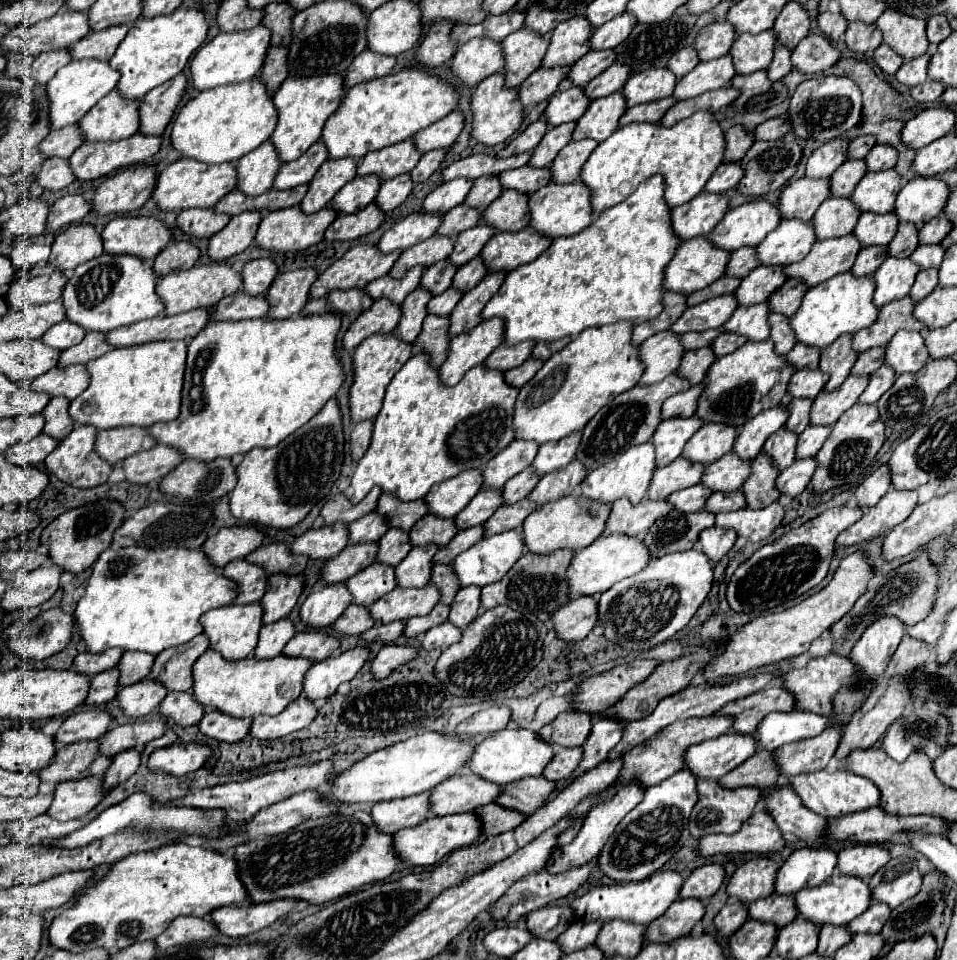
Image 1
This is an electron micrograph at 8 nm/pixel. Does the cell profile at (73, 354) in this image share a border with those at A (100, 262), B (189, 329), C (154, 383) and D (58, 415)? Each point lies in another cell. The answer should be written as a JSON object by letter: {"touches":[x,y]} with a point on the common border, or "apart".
{"A":{"touches":[97,331]},"B":{"touches":[108,342]},"C":{"touches":[100,356]},"D":"apart"}

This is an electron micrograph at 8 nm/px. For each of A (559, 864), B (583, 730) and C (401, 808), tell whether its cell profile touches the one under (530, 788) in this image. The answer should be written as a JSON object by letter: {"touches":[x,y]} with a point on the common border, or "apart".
{"A":"apart","B":"apart","C":"apart"}

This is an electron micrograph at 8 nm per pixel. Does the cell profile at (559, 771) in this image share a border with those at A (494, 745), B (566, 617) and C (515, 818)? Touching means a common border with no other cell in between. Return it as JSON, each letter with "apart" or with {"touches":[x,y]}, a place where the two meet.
{"A":{"touches":[549,760]},"B":"apart","C":"apart"}

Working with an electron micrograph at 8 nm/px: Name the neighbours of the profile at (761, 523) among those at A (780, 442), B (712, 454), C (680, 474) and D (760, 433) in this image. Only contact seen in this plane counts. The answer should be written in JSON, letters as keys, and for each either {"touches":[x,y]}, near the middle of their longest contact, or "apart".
{"A":"apart","B":"apart","C":"apart","D":"apart"}

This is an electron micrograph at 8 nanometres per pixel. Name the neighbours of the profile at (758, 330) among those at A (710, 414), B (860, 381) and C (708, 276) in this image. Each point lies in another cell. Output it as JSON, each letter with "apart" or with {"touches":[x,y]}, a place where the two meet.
{"A":{"touches":[757,340]},"B":"apart","C":"apart"}

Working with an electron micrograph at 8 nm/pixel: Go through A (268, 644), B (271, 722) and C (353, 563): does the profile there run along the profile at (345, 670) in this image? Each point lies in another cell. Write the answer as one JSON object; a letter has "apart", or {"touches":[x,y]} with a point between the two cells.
{"A":"apart","B":{"touches":[307,697]},"C":"apart"}

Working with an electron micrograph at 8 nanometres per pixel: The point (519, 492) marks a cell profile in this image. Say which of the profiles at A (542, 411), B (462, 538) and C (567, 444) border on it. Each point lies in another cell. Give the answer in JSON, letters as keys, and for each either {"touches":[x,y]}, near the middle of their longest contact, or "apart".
{"A":"apart","B":"apart","C":{"touches":[534,471]}}

